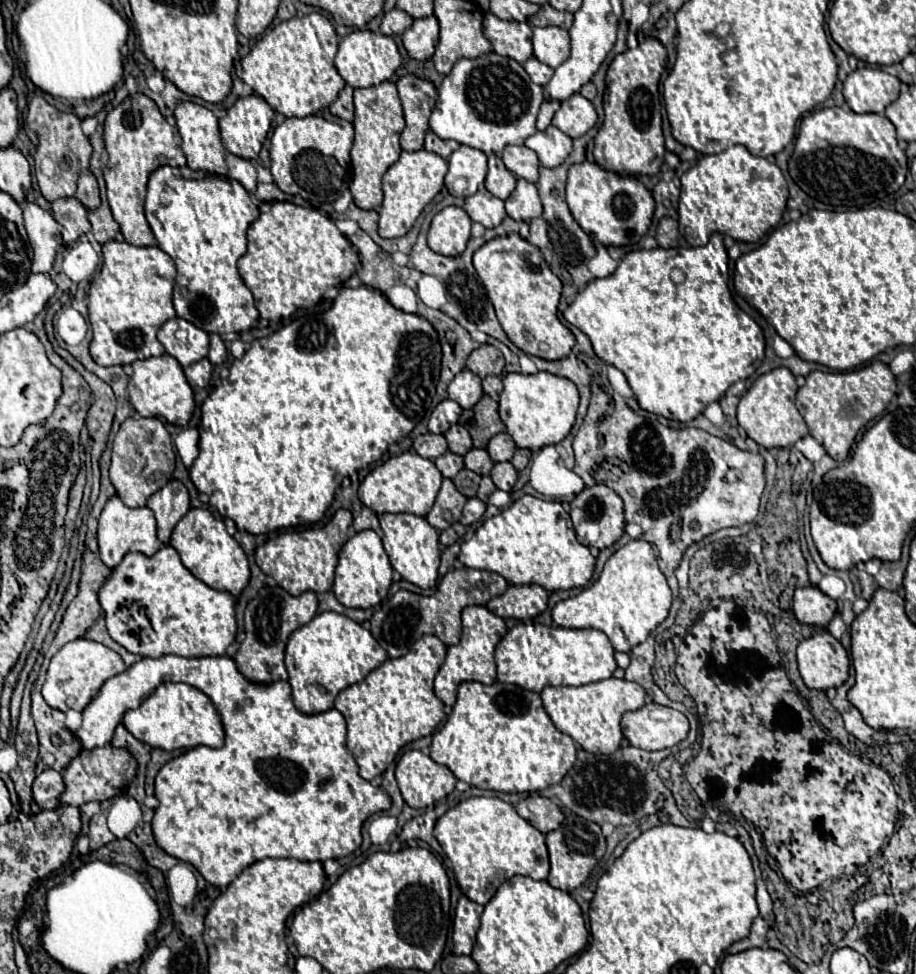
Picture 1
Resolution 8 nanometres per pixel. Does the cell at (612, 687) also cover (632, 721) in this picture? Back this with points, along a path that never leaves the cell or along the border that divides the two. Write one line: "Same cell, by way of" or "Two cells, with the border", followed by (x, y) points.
Two cells, with the border (624, 737), (620, 725), (623, 714), (625, 714), (625, 712), (639, 710), (639, 708), (642, 708), (646, 704)

